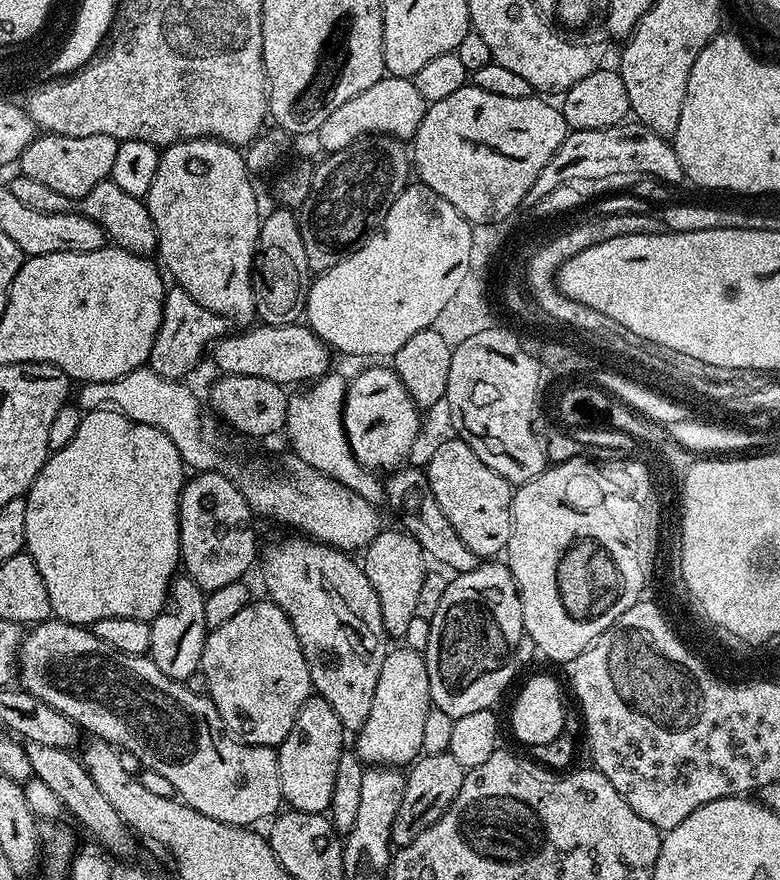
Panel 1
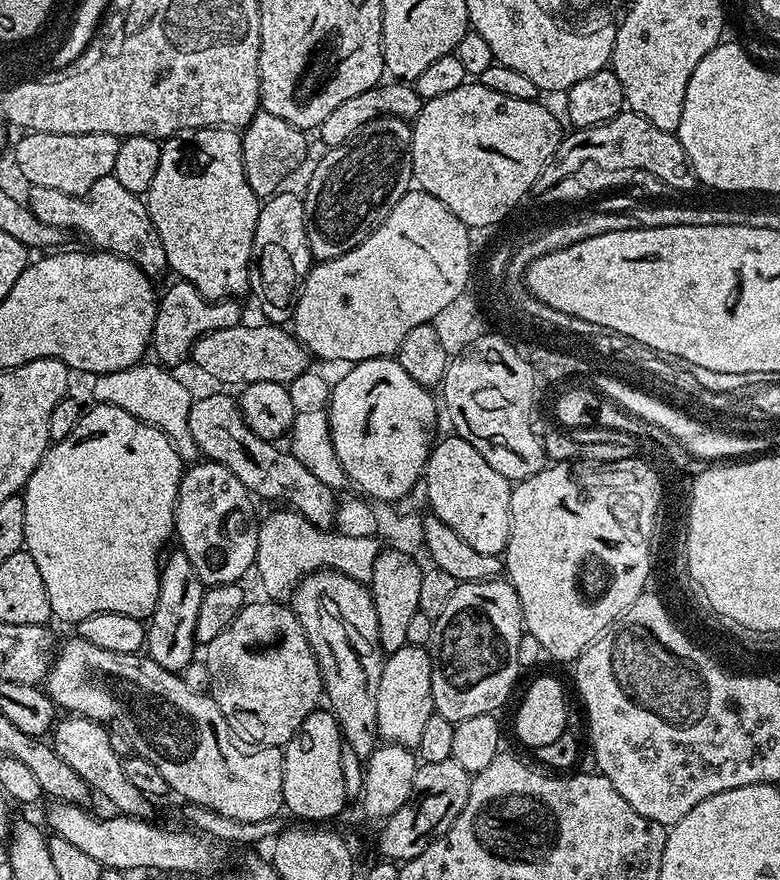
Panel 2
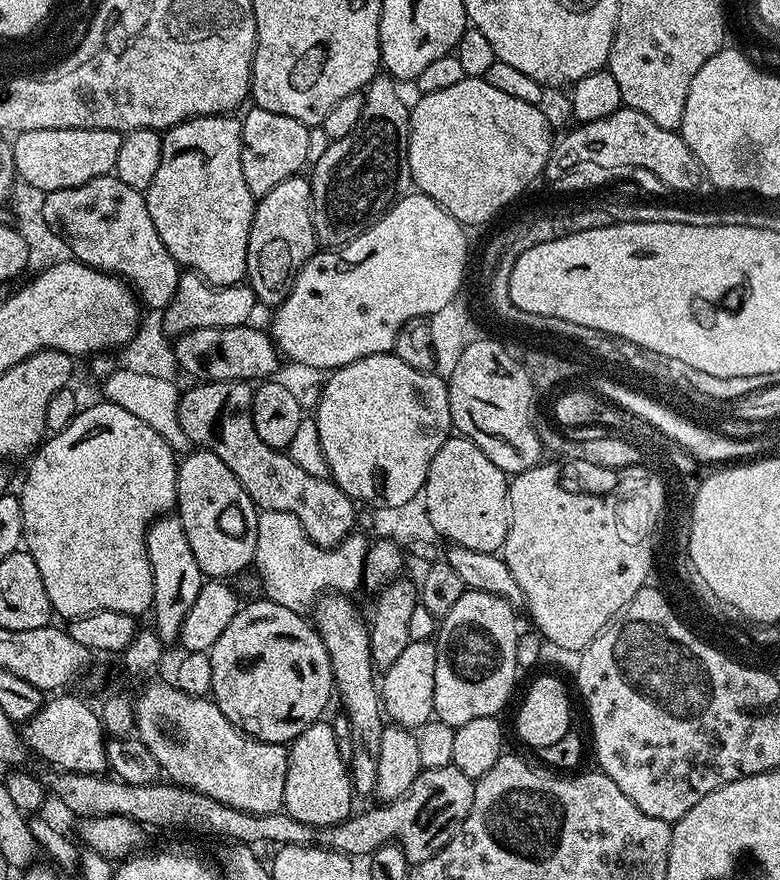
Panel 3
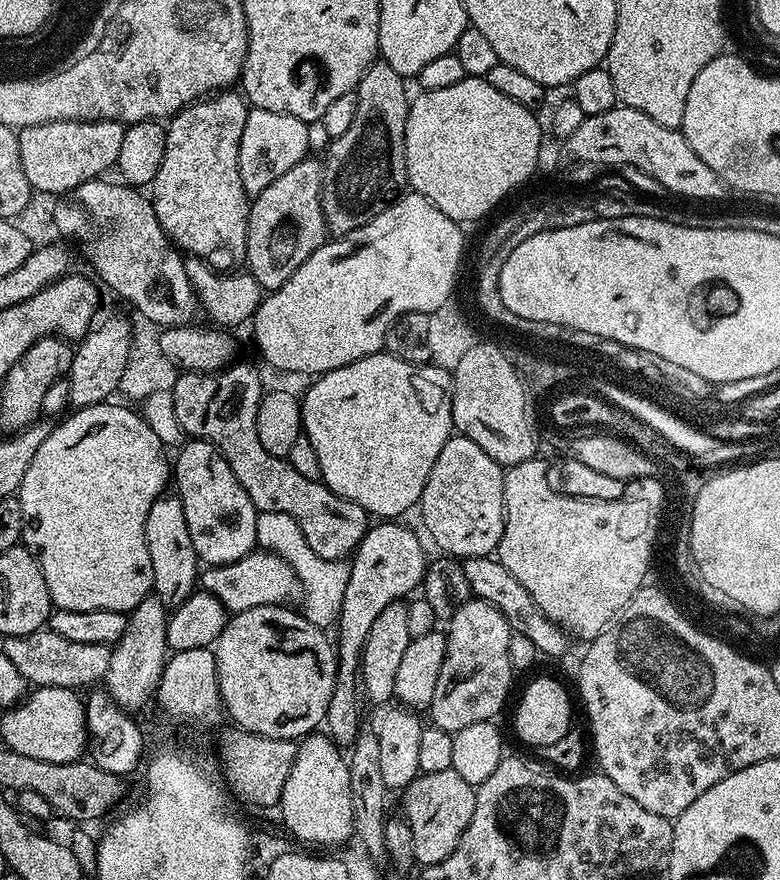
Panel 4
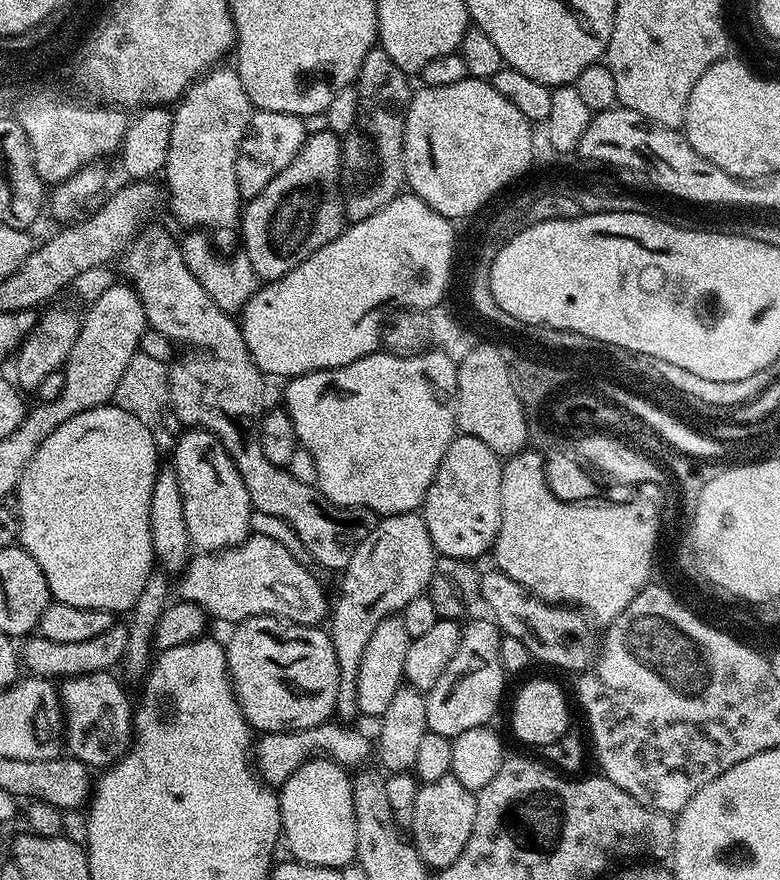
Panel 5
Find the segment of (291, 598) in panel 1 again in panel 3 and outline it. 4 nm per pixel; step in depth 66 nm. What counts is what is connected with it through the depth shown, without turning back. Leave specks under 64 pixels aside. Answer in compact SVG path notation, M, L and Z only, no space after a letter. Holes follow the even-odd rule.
M328 594L325 595L323 598L316 600L314 607L311 609L310 616L311 619L314 621L314 627L316 633L320 635L322 638L322 642L326 646L326 650L330 654L330 666L332 667L332 683L334 685L334 692L335 695L338 697L340 696L340 704L342 707L343 715L347 716L350 724L350 735L351 735L351 749L353 750L353 754L348 761L348 775L352 777L352 790L353 793L357 797L360 796L369 796L371 797L373 793L376 791L376 787L378 786L378 753L380 751L380 747L382 746L382 734L384 733L384 729L386 727L386 713L382 707L382 701L380 698L380 690L378 687L378 680L376 680L372 675L374 675L374 669L372 667L372 655L370 654L370 638L368 637L368 624L366 623L365 617L364 620L360 617L360 612L358 609L355 608L354 605L351 604L349 597L344 594Z

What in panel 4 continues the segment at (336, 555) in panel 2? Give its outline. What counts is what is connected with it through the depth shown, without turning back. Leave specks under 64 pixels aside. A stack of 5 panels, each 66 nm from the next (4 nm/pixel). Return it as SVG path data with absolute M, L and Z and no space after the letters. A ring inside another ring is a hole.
M281 511L257 513L255 532L257 545L263 551L274 553L294 570L301 586L301 615L304 615L312 625L325 630L335 625L341 612L344 592L349 580L349 563L344 560L324 559L315 554L314 550L310 549L310 544L306 542L302 530L299 529L298 522Z

